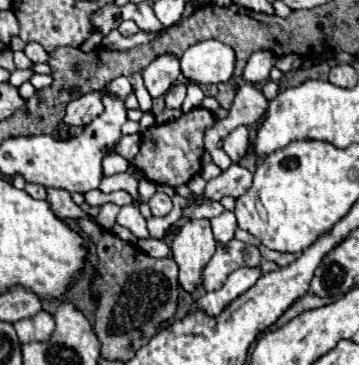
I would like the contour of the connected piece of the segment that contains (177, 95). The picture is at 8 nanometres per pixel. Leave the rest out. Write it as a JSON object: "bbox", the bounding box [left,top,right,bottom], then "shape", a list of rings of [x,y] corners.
{"bbox":[165,84,185,108],"shape":[[[183,84],[171,86],[171,90],[165,94],[165,104],[167,104],[167,108],[181,108],[183,100],[185,100],[185,86],[183,86]]]}

